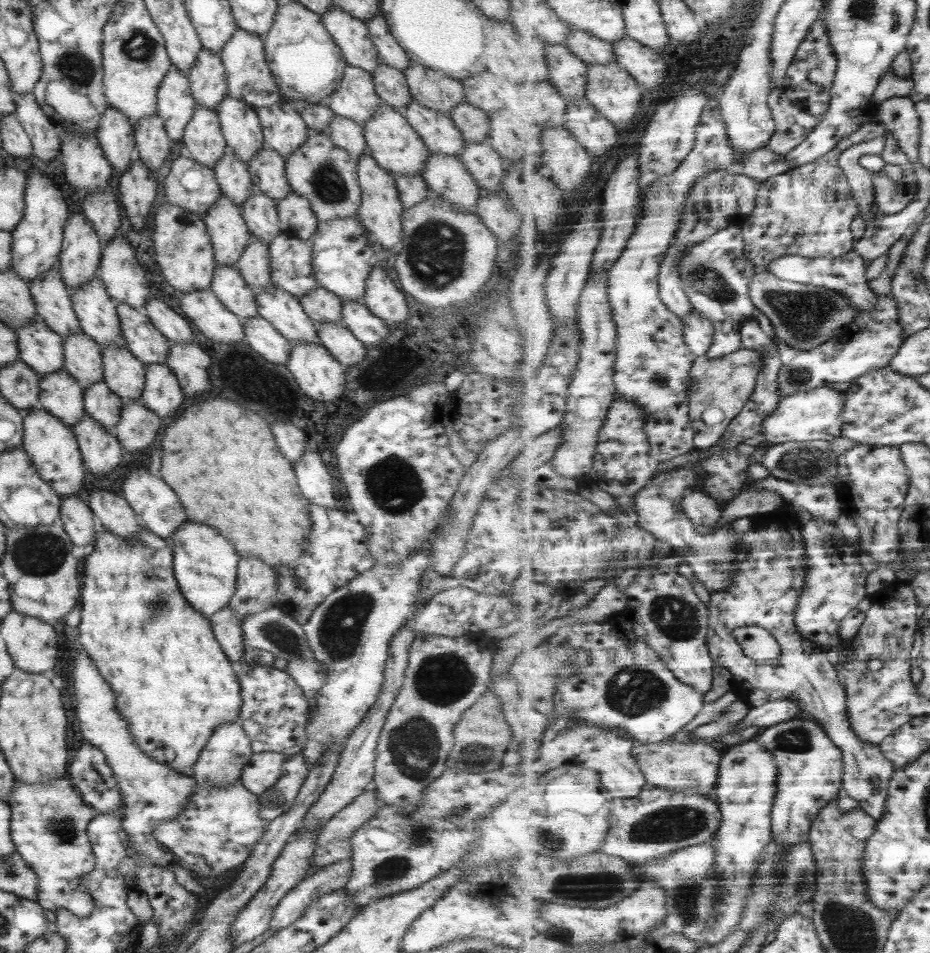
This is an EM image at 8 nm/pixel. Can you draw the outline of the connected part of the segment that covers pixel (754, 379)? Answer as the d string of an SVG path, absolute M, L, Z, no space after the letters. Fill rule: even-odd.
M742 349L740 352L734 352L730 356L722 356L722 359L712 360L706 356L700 356L697 358L697 363L692 366L691 380L694 381L695 388L698 392L694 392L692 396L689 396L691 402L691 419L693 420L693 427L697 429L697 438L695 444L700 449L707 449L710 446L718 444L722 438L725 438L728 432L728 427L744 411L744 408L751 402L754 396L754 392L757 391L758 378L762 374L762 368L766 366L766 350ZM719 407L725 413L725 419L717 425L710 425L704 422L704 412L708 408Z

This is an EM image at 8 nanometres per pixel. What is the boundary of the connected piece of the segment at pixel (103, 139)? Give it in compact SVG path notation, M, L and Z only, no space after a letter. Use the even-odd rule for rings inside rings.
M107 103L96 135L106 160L109 160L118 176L130 168L135 157L134 131L135 126L129 118Z

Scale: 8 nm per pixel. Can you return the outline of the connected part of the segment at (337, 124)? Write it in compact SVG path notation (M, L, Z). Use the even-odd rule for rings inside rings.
M336 114L327 132L334 145L346 150L357 160L368 151L365 144L365 128L361 123Z

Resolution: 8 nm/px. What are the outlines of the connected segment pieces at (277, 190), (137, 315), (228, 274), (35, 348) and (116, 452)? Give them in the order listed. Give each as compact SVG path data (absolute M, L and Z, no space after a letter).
M262 146L248 162L255 190L278 201L291 191L285 173L285 160L279 152Z
M118 302L120 332L128 351L146 365L165 363L171 342L162 335L152 321L125 302Z
M218 264L211 288L218 300L243 324L251 316L259 316L256 293L250 288L236 265Z
M40 318L15 332L19 358L40 378L63 368L64 339Z
M84 414L79 423L72 426L83 458L86 472L94 477L112 474L112 470L122 462L120 441L95 419Z

